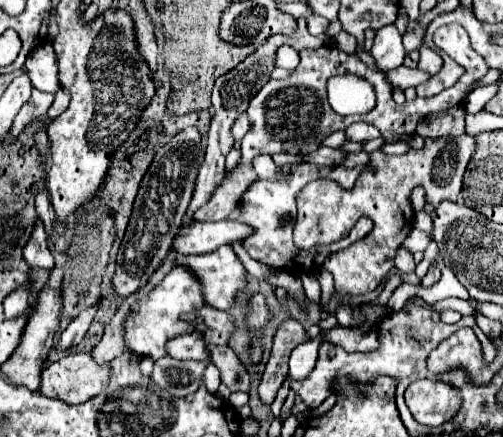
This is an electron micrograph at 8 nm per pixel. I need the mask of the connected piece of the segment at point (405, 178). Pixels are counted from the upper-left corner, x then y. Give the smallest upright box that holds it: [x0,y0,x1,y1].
[324,134,476,296]

